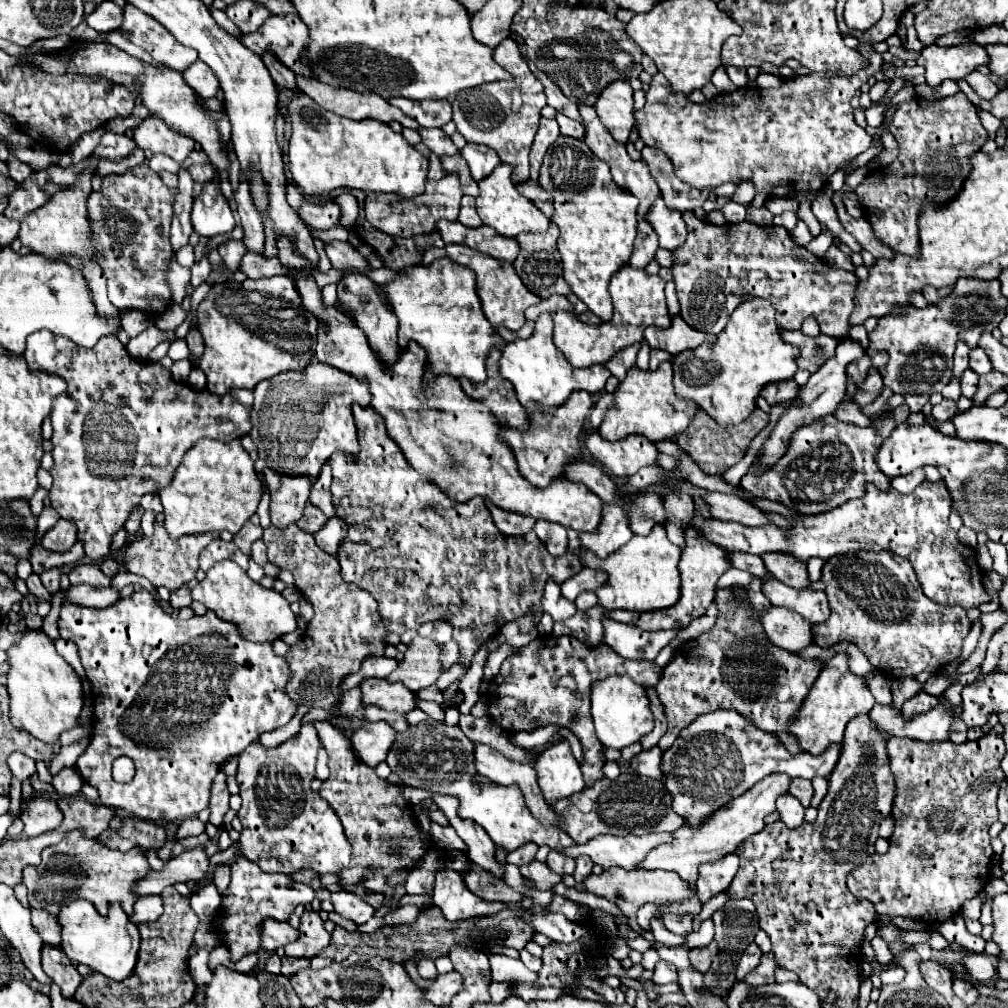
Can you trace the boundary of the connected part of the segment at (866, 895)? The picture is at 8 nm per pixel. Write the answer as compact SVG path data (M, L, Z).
M995 725L987 735L975 739L975 741L965 741L963 745L955 745L951 741L945 741L945 743L925 743L925 741L915 741L915 739L901 739L901 737L891 737L887 741L887 755L889 755L889 767L891 767L891 773L895 777L895 783L897 783L897 797L895 797L895 803L893 803L893 819L895 819L895 831L891 835L891 841L889 841L889 851L879 855L879 853L873 853L869 855L869 859L855 867L853 873L849 873L849 879L847 879L847 887L849 891L855 895L855 899L861 899L861 901L869 901L873 903L877 915L901 915L901 917L911 917L911 919L917 919L917 921L935 921L935 923L941 923L949 917L953 917L961 905L967 901L967 899L973 899L987 883L989 879L989 865L991 865L991 859L993 859L993 849L991 849L991 837L989 837L989 827L993 821L997 821L997 791L999 791L999 785L1001 781L1005 779L999 763L1005 755L1005 743L1003 743L1003 727L1001 725Z

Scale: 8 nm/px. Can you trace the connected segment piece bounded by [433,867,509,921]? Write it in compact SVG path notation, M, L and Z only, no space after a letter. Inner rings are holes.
M446 867L435 872L433 904L449 921L492 916L509 907L506 903L477 899L477 895L467 889L461 874Z

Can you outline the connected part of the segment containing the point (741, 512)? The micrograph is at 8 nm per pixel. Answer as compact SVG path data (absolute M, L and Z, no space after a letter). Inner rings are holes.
M705 493L703 501L707 503L713 519L735 521L735 523L741 523L741 525L763 525L763 523L767 523L767 517L761 509L743 501L737 495Z

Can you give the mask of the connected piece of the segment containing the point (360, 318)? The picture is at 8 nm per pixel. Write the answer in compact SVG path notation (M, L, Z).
M345 275L345 279L337 285L337 295L339 295L339 301L349 311L355 313L357 327L365 331L365 337L369 339L369 345L373 347L373 351L377 351L377 355L381 355L385 363L393 363L393 359L401 355L399 345L397 345L397 317L393 315L385 297L377 293L377 285L363 275Z

